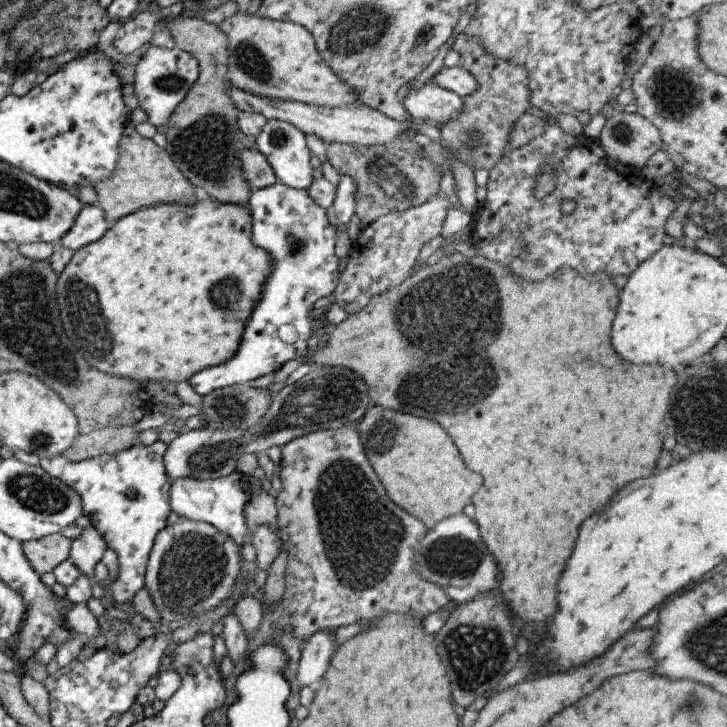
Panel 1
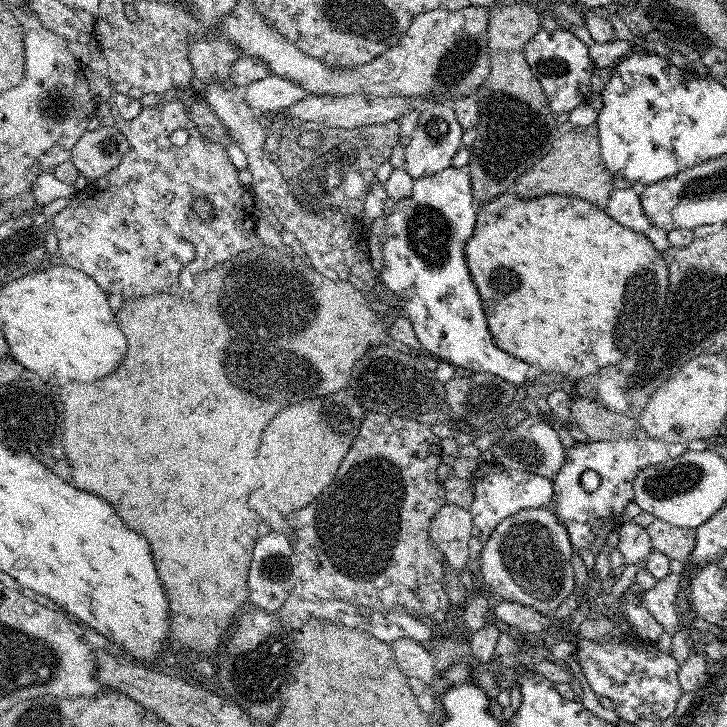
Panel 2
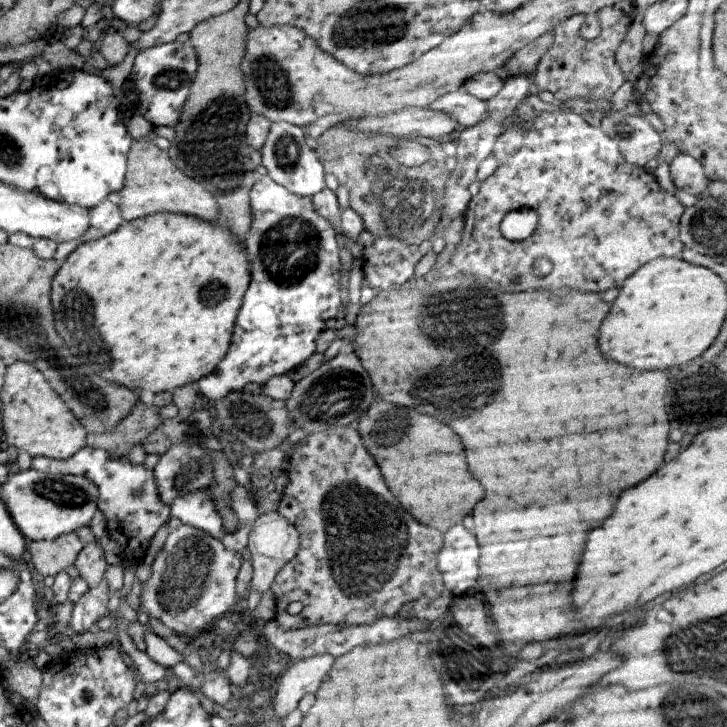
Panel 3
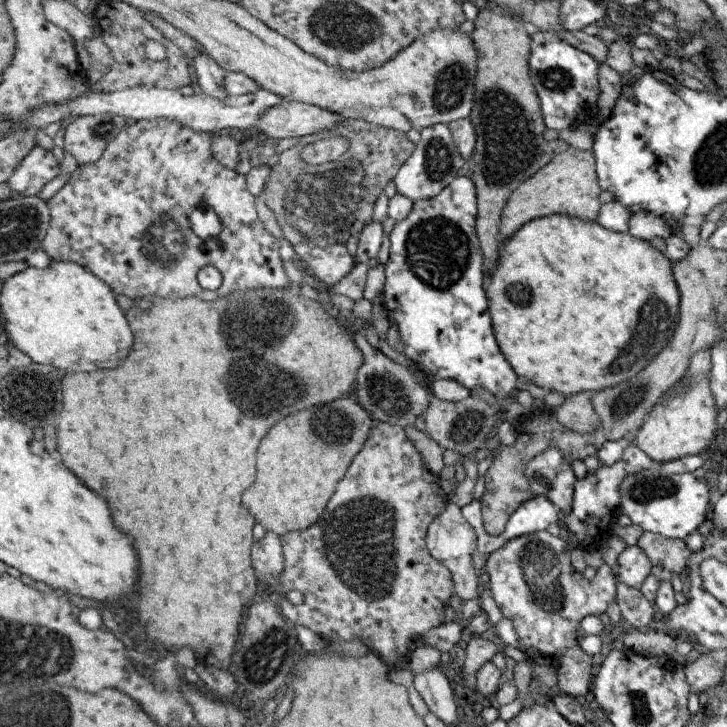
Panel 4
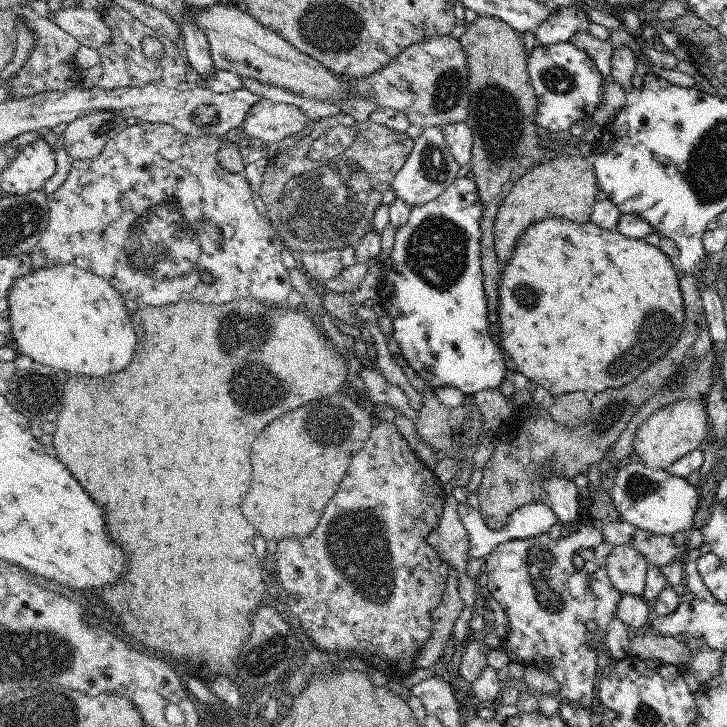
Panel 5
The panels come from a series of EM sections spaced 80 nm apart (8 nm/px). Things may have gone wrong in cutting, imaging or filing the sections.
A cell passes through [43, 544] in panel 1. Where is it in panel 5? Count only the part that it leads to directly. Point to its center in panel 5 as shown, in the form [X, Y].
[659, 551]

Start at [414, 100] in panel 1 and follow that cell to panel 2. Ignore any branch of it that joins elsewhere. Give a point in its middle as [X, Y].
[279, 94]

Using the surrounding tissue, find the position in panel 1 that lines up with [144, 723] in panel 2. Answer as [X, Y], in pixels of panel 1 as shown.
[586, 710]

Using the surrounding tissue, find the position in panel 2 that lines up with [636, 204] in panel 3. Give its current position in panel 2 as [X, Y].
[94, 217]

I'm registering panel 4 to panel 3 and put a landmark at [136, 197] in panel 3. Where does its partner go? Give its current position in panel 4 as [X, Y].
[590, 197]

